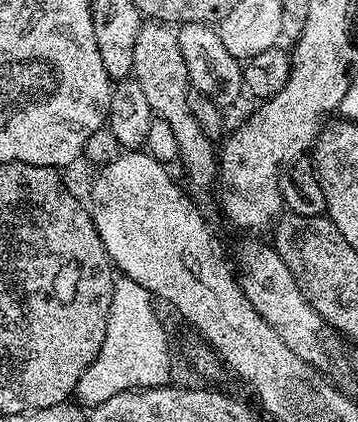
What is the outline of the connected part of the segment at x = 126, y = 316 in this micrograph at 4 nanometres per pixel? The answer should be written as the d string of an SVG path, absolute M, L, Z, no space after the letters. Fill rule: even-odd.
M117 275L112 282L112 301L110 302L110 314L106 322L106 339L98 358L94 358L91 366L78 378L75 399L84 406L95 406L106 402L119 392L131 392L142 388L163 388L169 383L168 375L172 372L172 356L168 353L168 336L156 317L152 293L146 291L138 282L134 282L128 276Z

